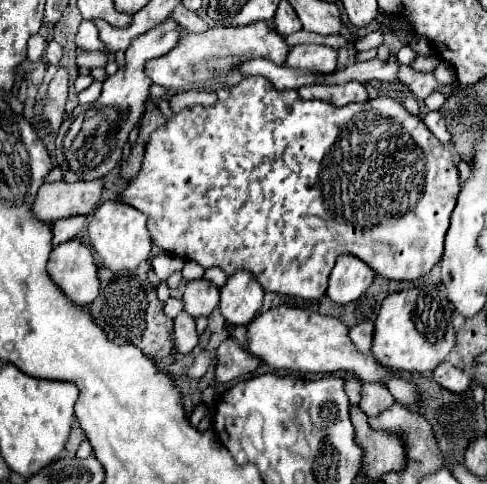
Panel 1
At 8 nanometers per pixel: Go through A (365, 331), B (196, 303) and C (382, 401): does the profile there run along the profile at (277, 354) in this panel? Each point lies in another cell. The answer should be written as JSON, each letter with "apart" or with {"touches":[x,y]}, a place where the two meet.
{"A":{"touches":[354,344]},"B":"apart","C":{"touches":[384,385]}}

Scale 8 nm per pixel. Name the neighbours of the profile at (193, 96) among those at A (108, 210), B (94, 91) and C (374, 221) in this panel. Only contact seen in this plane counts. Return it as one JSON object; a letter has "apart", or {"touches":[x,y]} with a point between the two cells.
{"A":"apart","B":"apart","C":{"touches":[195,106]}}

